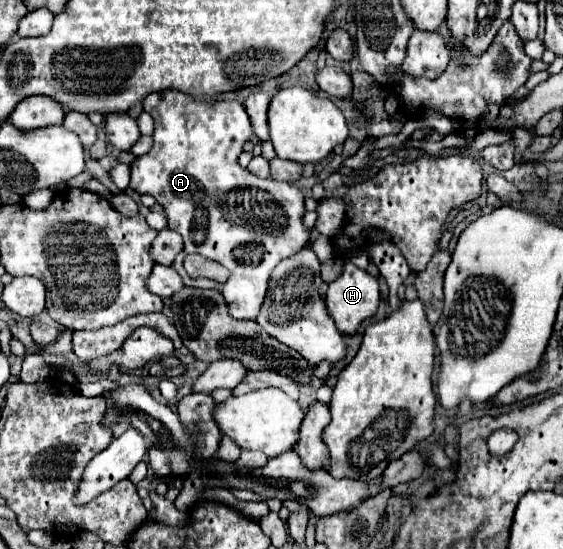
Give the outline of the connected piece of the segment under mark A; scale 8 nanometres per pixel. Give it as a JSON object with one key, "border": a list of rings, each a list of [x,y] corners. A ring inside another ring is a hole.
{"border":[[[163,90],[147,96],[143,100],[143,108],[155,118],[155,142],[147,154],[137,156],[131,162],[129,186],[139,194],[155,196],[155,200],[165,208],[169,228],[177,230],[183,236],[185,248],[173,262],[173,268],[181,274],[183,282],[191,288],[221,290],[233,318],[255,320],[263,306],[271,272],[275,270],[275,266],[283,258],[289,258],[309,246],[309,230],[303,224],[305,206],[301,190],[289,182],[257,178],[237,164],[237,156],[243,152],[243,144],[253,136],[251,120],[241,102],[197,102],[177,90]],[[187,254],[201,254],[225,266],[231,272],[227,282],[217,284],[215,280],[207,278],[189,278],[183,268],[183,260]]]}

